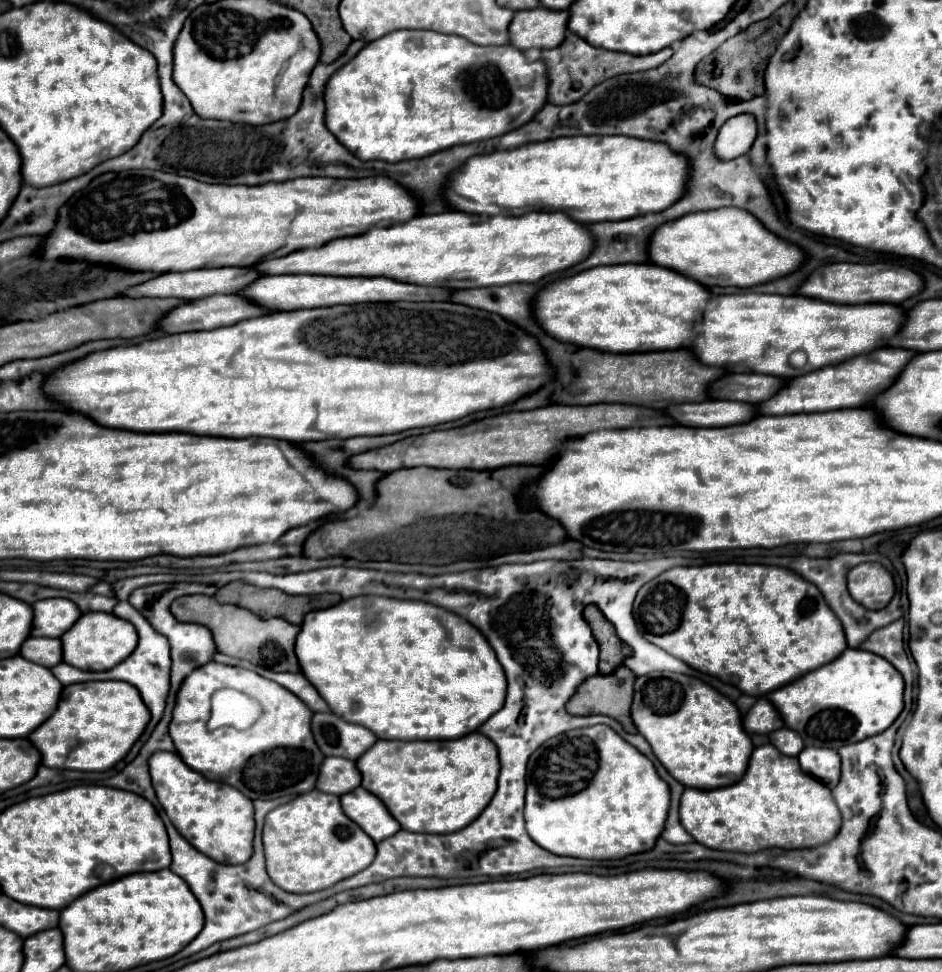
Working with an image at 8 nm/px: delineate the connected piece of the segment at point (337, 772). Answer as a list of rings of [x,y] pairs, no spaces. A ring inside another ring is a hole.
[[[325,758],[323,760],[319,768],[317,790],[343,796],[357,786],[361,786],[361,776],[359,776],[359,770],[355,768],[355,762],[347,758]]]

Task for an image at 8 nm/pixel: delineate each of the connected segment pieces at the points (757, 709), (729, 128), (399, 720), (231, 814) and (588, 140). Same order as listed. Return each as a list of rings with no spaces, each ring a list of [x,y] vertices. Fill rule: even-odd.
[[[765,696],[759,698],[753,704],[753,708],[745,714],[743,724],[747,732],[757,732],[757,734],[769,734],[785,726],[779,712],[775,712],[775,706]]]
[[[751,114],[733,116],[727,120],[717,136],[715,154],[721,160],[733,160],[735,156],[747,154],[757,138],[757,120]]]
[[[357,596],[349,600],[341,600],[339,604],[325,610],[313,610],[305,616],[301,624],[301,632],[295,644],[295,654],[299,658],[301,672],[319,690],[319,694],[325,698],[325,702],[331,706],[331,710],[337,716],[343,716],[343,720],[353,724],[363,724],[365,728],[375,732],[377,738],[383,738],[383,740],[445,740],[445,738],[459,738],[461,734],[469,734],[477,730],[483,722],[487,722],[495,712],[499,712],[499,708],[503,708],[505,690],[507,690],[505,672],[495,656],[495,650],[491,648],[491,644],[487,644],[487,638],[461,616],[455,616],[453,612],[447,612],[435,604],[427,604],[419,600]]]
[[[155,752],[149,758],[149,772],[155,794],[177,832],[207,858],[221,864],[245,864],[253,854],[253,802],[229,784],[207,780],[187,768],[175,752]]]
[[[575,136],[533,142],[515,150],[501,150],[485,156],[473,156],[455,170],[447,184],[447,198],[459,212],[469,214],[525,214],[531,210],[561,210],[583,224],[605,220],[627,220],[647,212],[661,212],[681,200],[687,190],[687,160],[671,152],[657,140],[639,140],[629,136]]]

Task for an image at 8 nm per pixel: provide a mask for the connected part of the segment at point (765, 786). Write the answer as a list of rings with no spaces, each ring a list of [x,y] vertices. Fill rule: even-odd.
[[[771,744],[757,746],[751,754],[747,772],[743,778],[731,786],[715,788],[715,790],[695,790],[685,788],[681,796],[679,816],[683,828],[703,846],[717,848],[717,850],[731,850],[731,852],[755,852],[761,848],[781,846],[781,848],[813,848],[827,840],[831,840],[839,826],[841,826],[841,814],[839,808],[831,796],[831,790],[815,780],[813,776],[807,776],[801,768],[797,758],[783,756],[777,748]]]

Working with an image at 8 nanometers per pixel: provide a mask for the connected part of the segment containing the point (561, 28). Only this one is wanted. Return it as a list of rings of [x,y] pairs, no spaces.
[[[547,8],[519,10],[509,24],[509,44],[517,50],[549,50],[563,42],[567,32],[569,12],[557,12]]]

